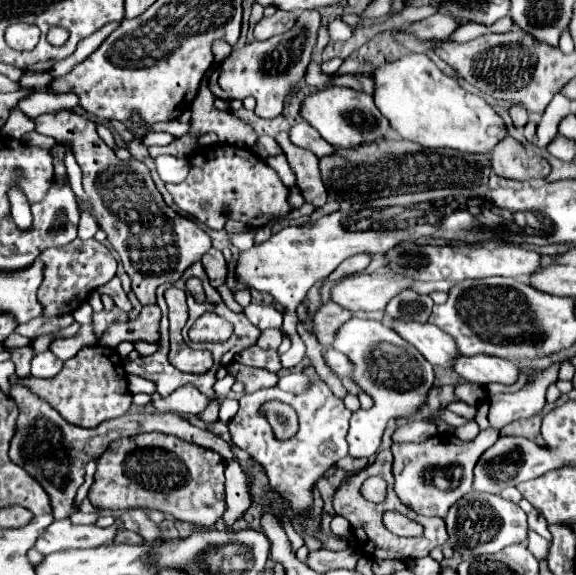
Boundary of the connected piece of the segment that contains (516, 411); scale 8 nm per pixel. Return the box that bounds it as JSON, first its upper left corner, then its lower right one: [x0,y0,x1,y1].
[476,366,558,430]

